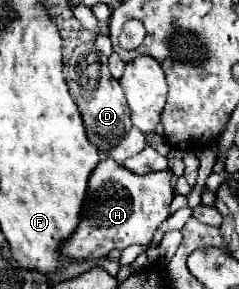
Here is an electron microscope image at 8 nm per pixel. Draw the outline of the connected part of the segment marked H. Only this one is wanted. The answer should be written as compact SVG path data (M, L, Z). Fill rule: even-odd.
M106 157L92 171L88 181L86 201L82 205L82 217L78 231L62 241L60 255L72 261L88 261L106 257L112 249L126 249L128 245L150 245L158 225L170 215L172 171L154 171L150 175L134 175L126 167L118 165L112 157Z

